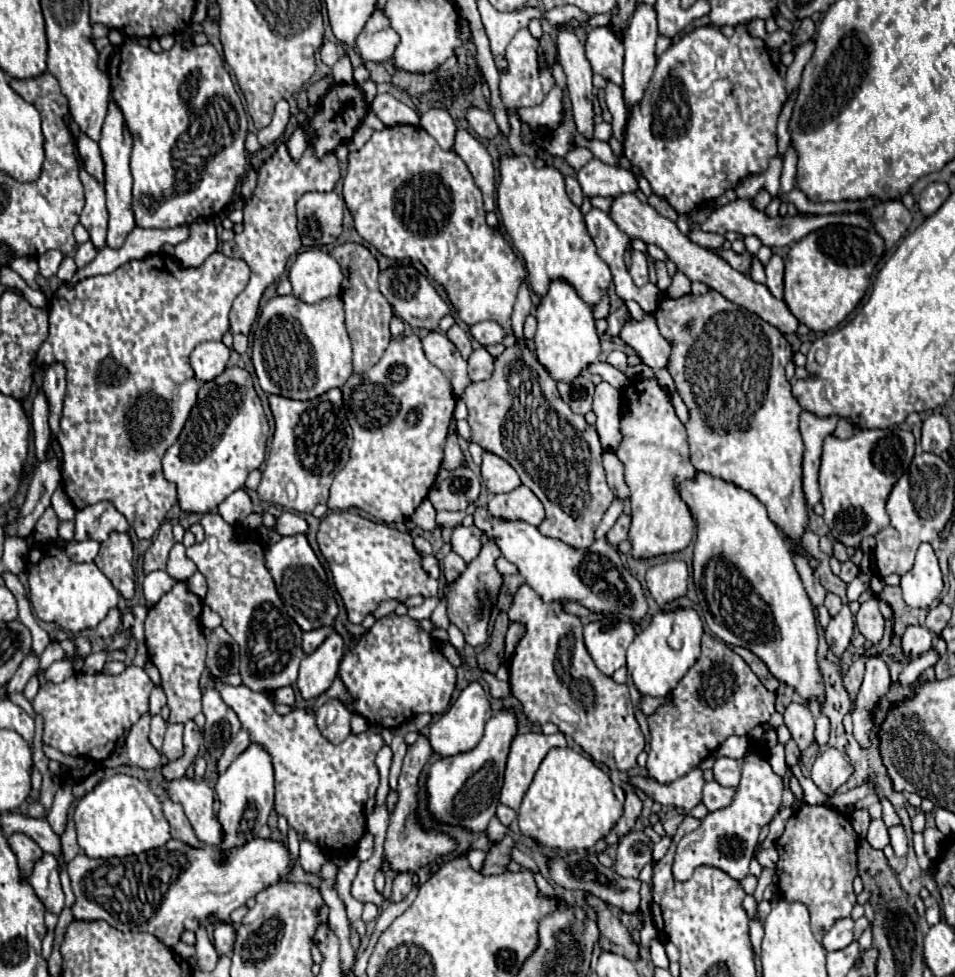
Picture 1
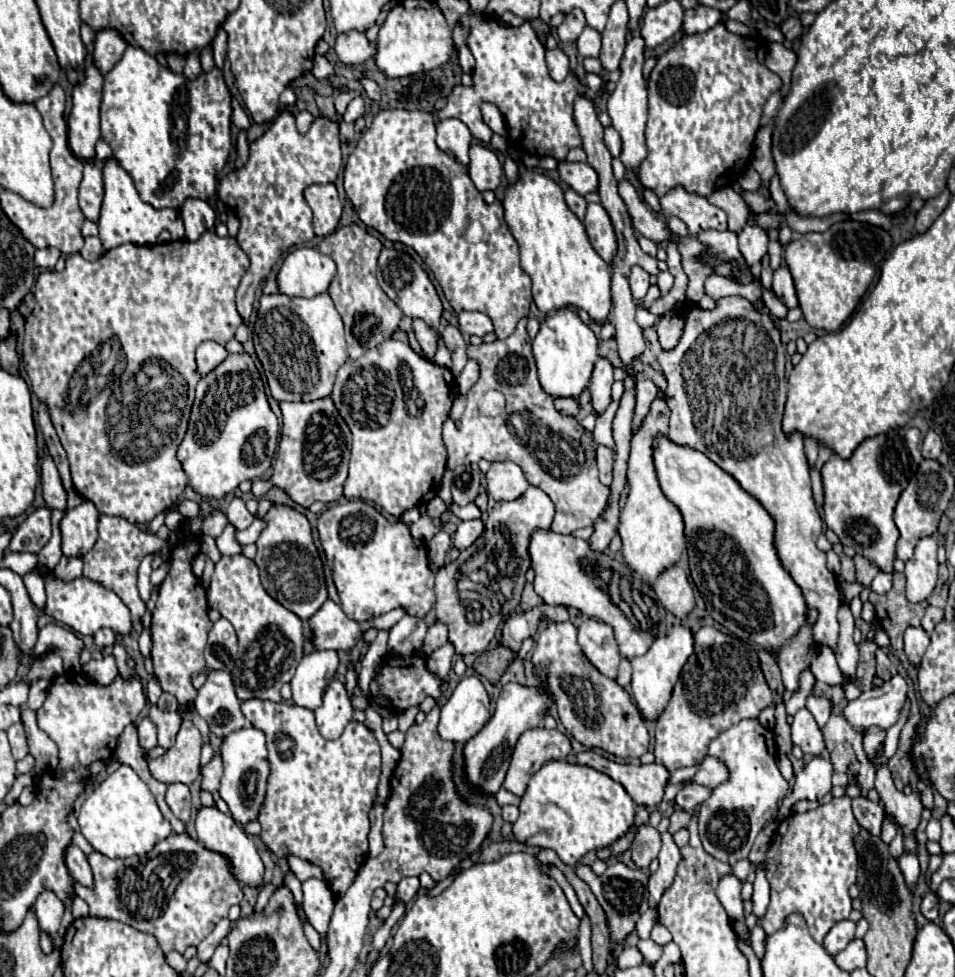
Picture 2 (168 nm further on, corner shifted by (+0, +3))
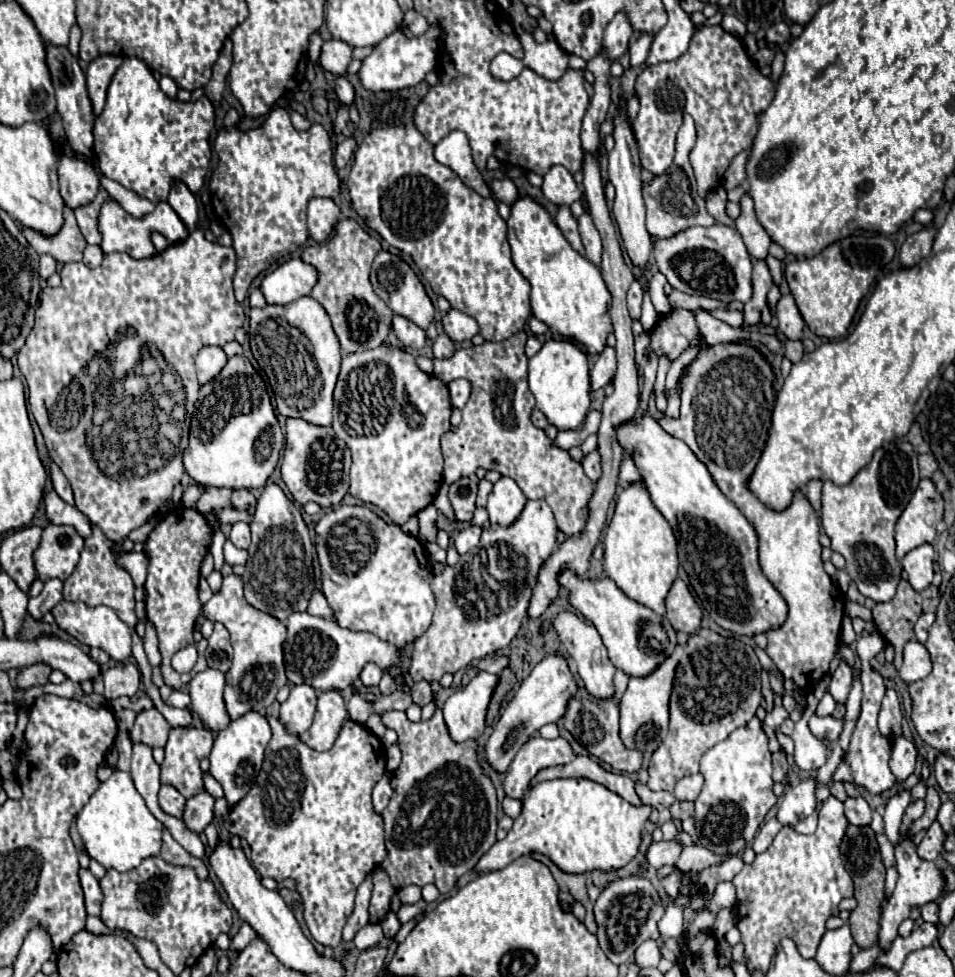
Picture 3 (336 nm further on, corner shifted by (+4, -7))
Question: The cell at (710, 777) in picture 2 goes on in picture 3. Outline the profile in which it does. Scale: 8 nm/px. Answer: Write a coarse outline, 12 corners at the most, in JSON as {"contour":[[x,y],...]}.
{"contour":[[703,776],[681,778],[673,796],[677,800],[695,800],[703,788]]}

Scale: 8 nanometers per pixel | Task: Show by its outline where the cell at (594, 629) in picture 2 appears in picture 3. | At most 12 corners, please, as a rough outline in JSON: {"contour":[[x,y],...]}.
{"contour":[[563,610],[553,628],[583,686],[615,696],[615,666],[593,624]]}

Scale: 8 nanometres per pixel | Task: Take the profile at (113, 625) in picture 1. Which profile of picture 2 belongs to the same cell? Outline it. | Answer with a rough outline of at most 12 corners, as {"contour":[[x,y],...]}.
{"contour":[[111,628],[95,632],[95,644],[99,648],[113,646],[117,640]]}

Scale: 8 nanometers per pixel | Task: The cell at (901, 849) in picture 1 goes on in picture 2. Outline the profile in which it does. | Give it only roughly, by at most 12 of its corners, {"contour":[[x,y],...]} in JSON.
{"contour":[[903,852],[899,868],[913,890],[919,878],[917,856]]}

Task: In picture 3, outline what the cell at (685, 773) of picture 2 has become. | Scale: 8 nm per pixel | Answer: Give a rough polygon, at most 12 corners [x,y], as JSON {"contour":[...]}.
{"contour":[[593,780],[539,782],[483,874],[531,852],[619,870],[652,809]]}

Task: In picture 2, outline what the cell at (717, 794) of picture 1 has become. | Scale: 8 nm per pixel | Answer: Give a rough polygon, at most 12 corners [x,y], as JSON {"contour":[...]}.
{"contour":[[689,784],[677,794],[685,812],[693,812],[709,796],[709,786]]}

